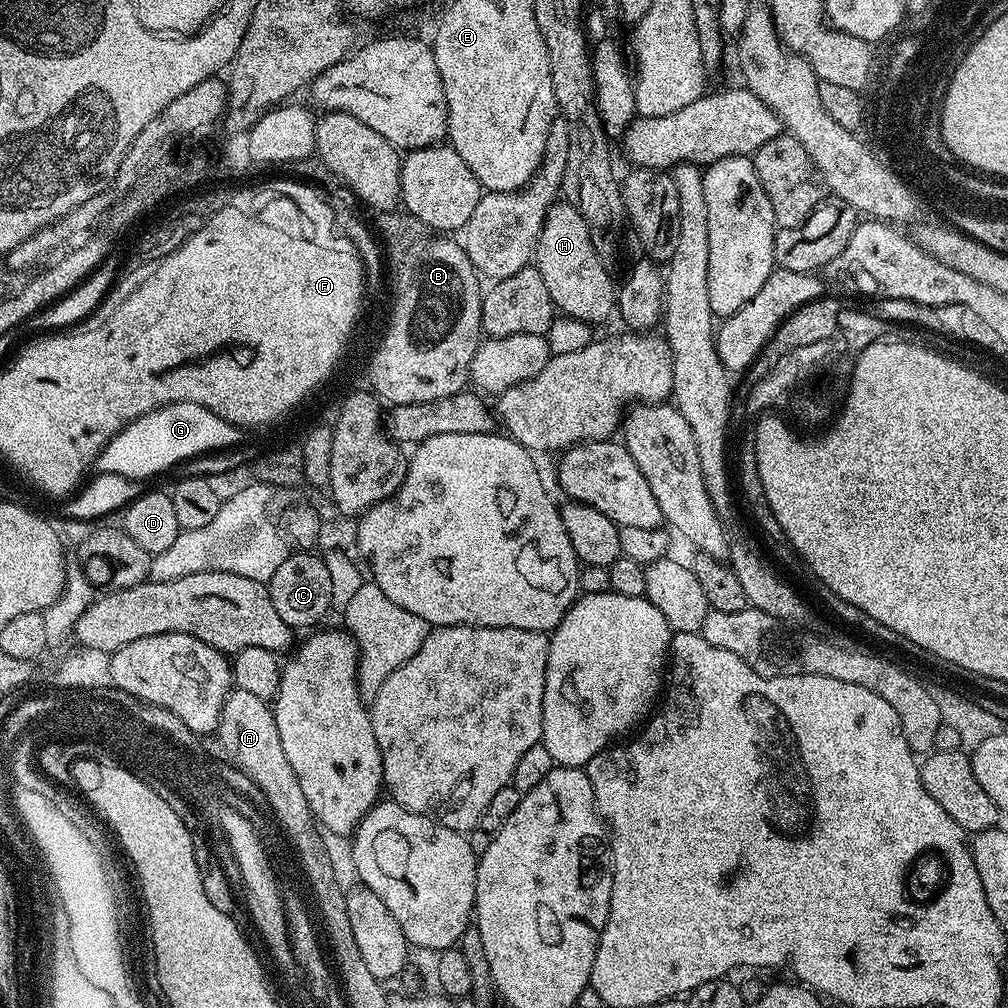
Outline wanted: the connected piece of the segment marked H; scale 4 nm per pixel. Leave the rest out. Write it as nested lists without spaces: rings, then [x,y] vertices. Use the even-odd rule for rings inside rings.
[[[557,202],[548,207],[548,213],[544,219],[542,230],[536,239],[534,253],[534,267],[542,274],[542,282],[546,282],[546,290],[550,290],[550,298],[553,305],[563,315],[573,316],[575,320],[589,326],[597,326],[617,307],[617,285],[612,285],[608,277],[605,261],[594,250],[594,242],[590,242],[590,230],[582,218],[582,214],[574,205],[567,202]]]

